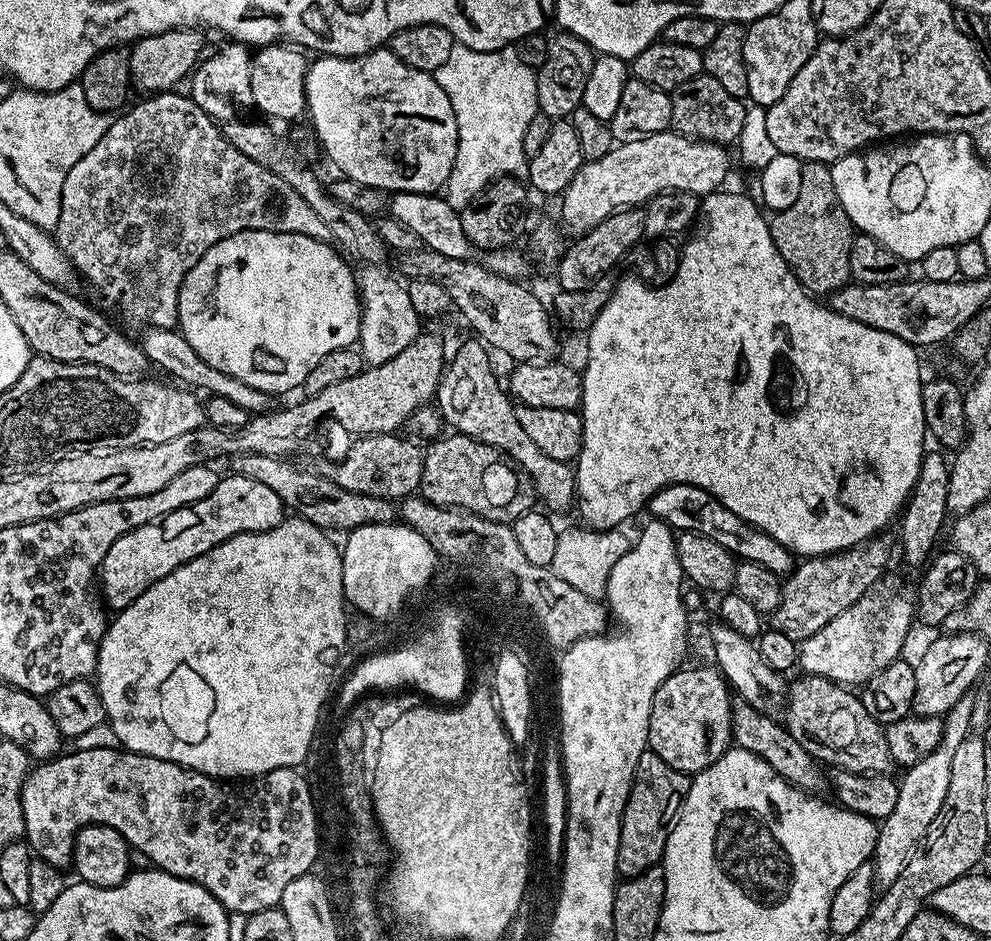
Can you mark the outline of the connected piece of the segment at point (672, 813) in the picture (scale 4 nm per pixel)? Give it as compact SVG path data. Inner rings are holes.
M645 750L638 758L632 789L620 823L620 845L616 859L616 871L625 877L636 876L647 868L657 867L664 858L664 842L670 825L675 821L684 795L690 790L692 776L682 770L674 770L670 762L662 762L658 754Z

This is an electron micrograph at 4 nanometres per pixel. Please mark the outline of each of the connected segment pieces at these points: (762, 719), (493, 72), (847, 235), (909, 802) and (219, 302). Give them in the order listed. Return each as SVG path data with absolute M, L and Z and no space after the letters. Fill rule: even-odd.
M737 699L732 706L732 740L735 747L758 754L770 765L772 771L778 773L781 780L789 780L795 788L801 788L803 792L820 794L823 793L823 788L829 787L830 780L826 772L824 776L825 769L821 762L812 758L785 725L775 716L767 716L754 710L741 699Z
M453 43L446 62L434 75L438 86L446 90L458 122L458 150L446 185L446 199L450 207L462 210L499 176L525 171L522 138L526 138L526 126L538 111L536 74L518 58L515 47L479 52Z
M808 162L799 169L794 206L775 213L770 227L778 254L782 254L809 293L831 294L852 280L850 246L854 239L854 221L842 210L842 202L838 202L836 180L829 165Z
M971 695L962 697L950 709L947 716L943 717L944 729L938 746L934 746L934 750L930 750L930 754L926 754L926 758L922 758L917 764L907 765L905 772L908 773L902 778L899 777L898 803L894 806L894 810L890 810L888 817L879 821L876 834L876 850L870 861L875 879L881 889L890 887L894 878L898 878L898 874L902 874L902 870L906 870L906 862L914 854L914 850L919 848L921 842L923 842L924 835L930 830L934 818L938 818L938 810L942 810L942 802L946 802L946 790L950 790L950 766L954 762L954 753L958 750L960 743L970 735L971 728L968 727L973 727L974 724L972 718L973 703L974 700Z
M246 230L222 238L222 242L210 246L210 250L206 250L206 254L202 254L202 258L198 258L196 265L184 275L184 281L180 287L178 331L184 335L186 342L190 342L194 354L198 354L202 362L210 362L214 370L222 370L222 374L230 374L230 378L239 378L241 382L246 382L246 386L254 386L254 390L279 394L279 392L288 392L291 388L299 389L304 383L306 374L310 374L310 370L314 370L314 366L318 366L318 362L322 362L322 358L326 358L330 350L351 348L360 339L362 305L358 291L358 276L354 268L352 272L351 266L343 259L348 261L331 243L293 232Z

